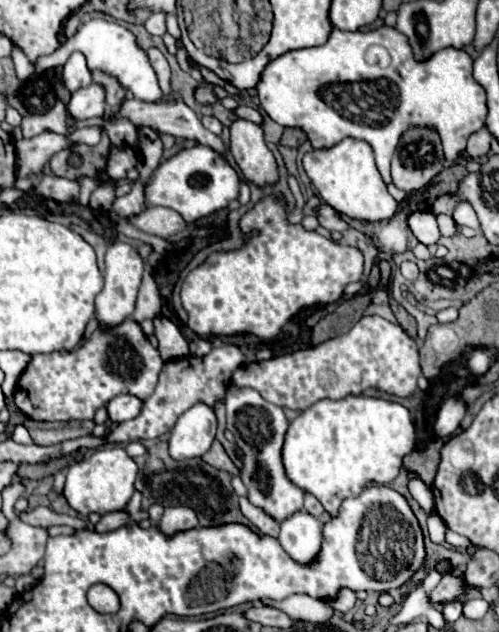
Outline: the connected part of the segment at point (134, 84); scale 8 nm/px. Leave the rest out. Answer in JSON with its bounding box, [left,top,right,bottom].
[62,18,164,102]

